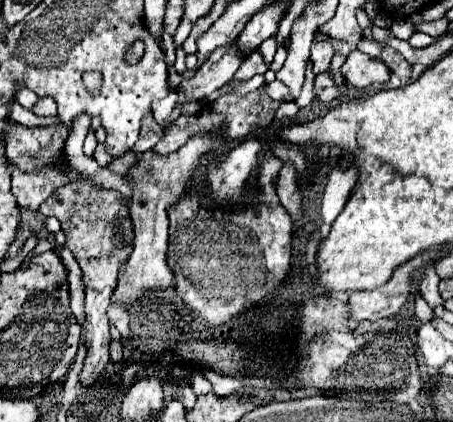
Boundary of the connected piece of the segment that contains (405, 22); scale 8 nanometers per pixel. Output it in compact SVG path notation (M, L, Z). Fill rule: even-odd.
M401 19L401 21L393 21L391 33L403 41L407 41L413 33L417 33L417 25L411 19Z

